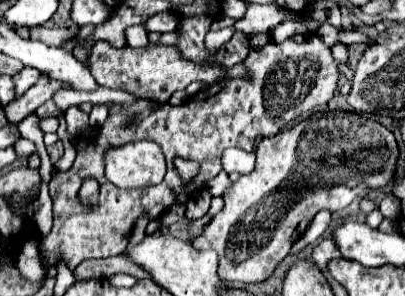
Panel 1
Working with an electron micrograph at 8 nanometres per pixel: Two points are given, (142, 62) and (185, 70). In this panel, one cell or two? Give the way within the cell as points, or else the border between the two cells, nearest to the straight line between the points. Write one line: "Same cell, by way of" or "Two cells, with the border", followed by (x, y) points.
Same cell, by way of (164, 68)

